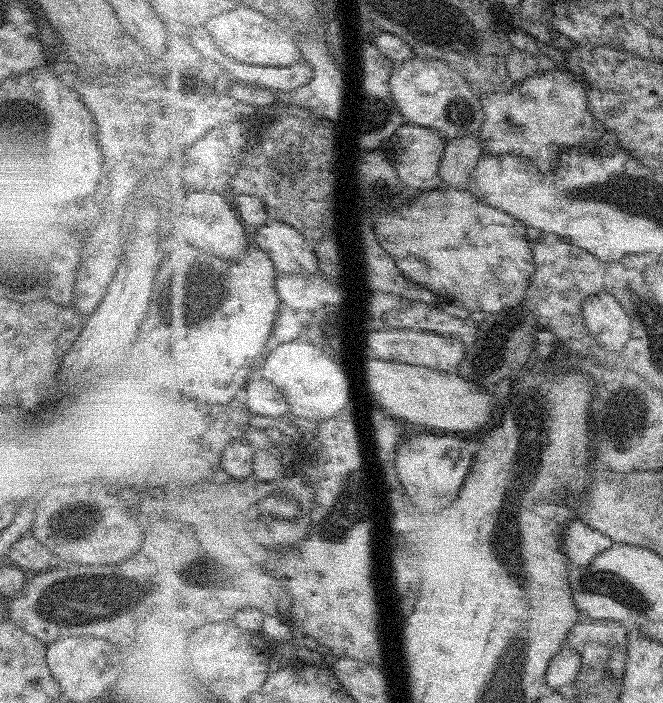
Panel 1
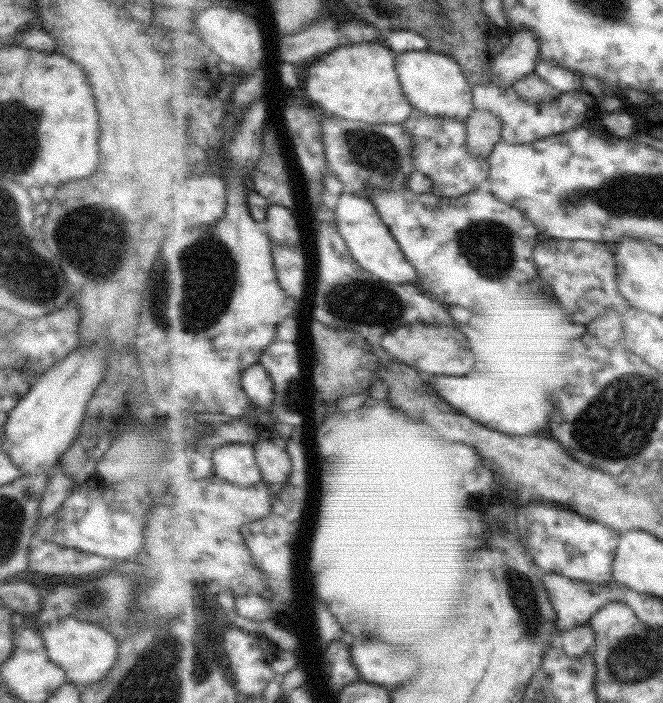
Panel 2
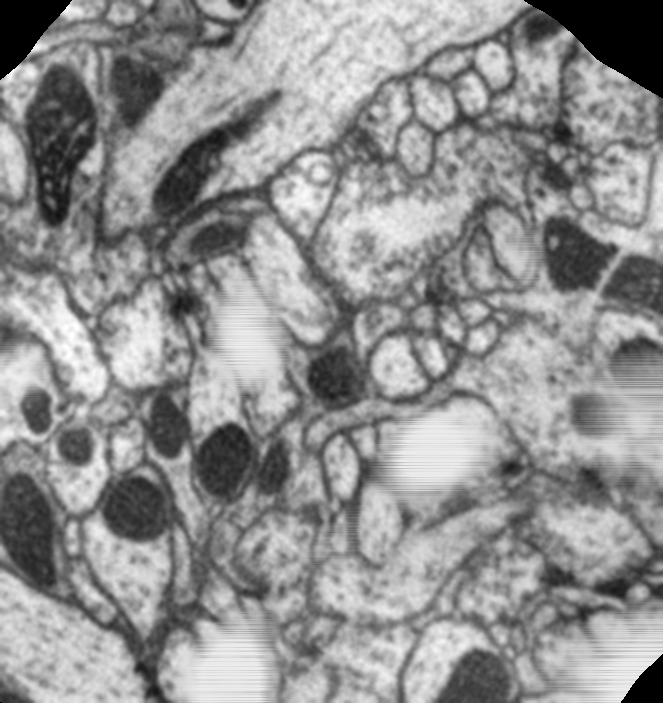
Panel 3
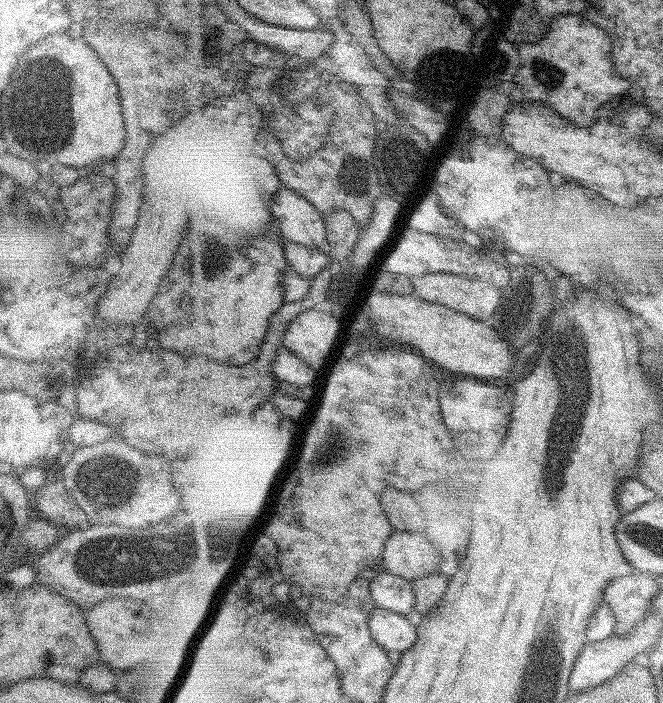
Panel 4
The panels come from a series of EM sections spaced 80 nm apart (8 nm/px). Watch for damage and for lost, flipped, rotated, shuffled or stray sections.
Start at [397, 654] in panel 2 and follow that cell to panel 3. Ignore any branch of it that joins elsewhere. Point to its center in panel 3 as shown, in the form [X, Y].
[471, 95]

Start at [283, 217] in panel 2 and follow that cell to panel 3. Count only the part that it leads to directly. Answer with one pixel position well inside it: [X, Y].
[342, 466]

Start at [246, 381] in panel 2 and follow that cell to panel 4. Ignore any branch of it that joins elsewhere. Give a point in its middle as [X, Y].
[289, 368]

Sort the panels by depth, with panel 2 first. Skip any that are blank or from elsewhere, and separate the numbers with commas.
2, 1, 4, 3

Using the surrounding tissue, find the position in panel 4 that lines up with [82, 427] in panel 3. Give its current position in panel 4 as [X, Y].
[497, 87]

